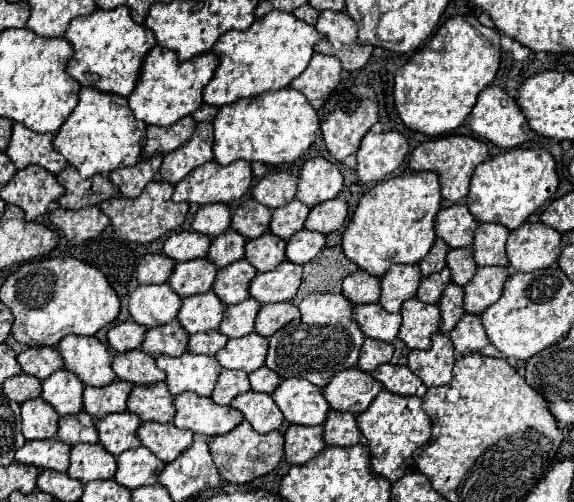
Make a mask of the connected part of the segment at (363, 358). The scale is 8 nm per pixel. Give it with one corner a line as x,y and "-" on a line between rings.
365,338
363,346
361,346
361,354
359,354
359,362
357,368
361,368
363,372
373,372
377,366
387,364
393,356
393,346
381,340
373,340
373,338

